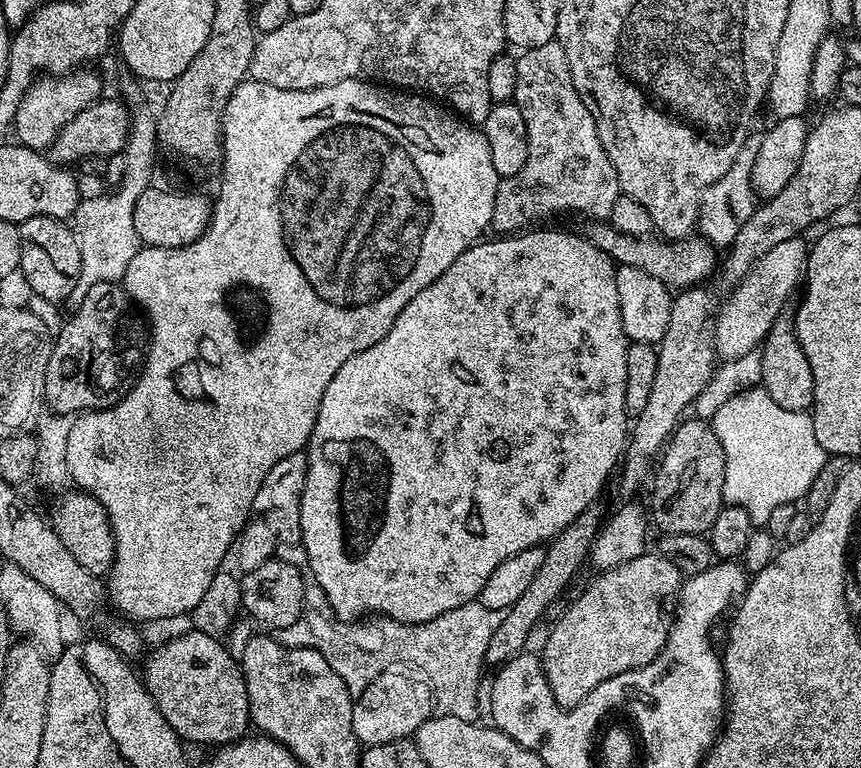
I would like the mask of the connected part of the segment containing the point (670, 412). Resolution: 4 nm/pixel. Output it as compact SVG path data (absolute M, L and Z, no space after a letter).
M708 286L683 289L672 301L670 326L666 326L666 334L658 345L658 374L654 374L650 402L646 402L645 408L631 421L622 467L618 472L620 492L624 498L635 497L632 495L643 486L644 479L646 484L654 461L661 455L672 431L691 409L698 394L702 394L702 388L710 382L712 373L718 367L716 339L712 333L717 307L718 296L716 300Z

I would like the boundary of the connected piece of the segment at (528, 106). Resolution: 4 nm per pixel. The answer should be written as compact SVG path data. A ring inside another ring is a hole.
M553 38L542 46L523 49L516 56L516 65L518 86L514 102L522 110L530 150L526 166L518 174L501 179L494 198L491 231L516 234L555 212L577 212L589 216L589 221L603 221L622 194L620 183L598 138L594 118L586 110L586 102L578 98L578 90L574 90L566 50Z

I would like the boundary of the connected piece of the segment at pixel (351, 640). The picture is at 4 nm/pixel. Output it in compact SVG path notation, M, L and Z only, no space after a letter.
M312 575L304 578L305 610L302 622L287 629L289 645L304 646L309 643L317 648L330 662L330 666L346 682L352 697L357 698L379 675L393 666L413 664L421 677L430 681L432 703L442 716L453 716L475 721L482 712L480 671L486 668L486 650L494 630L502 625L505 610L490 610L478 602L463 604L446 614L438 614L425 624L403 624L388 616L379 614L359 622L345 622L336 619L329 611L324 592Z

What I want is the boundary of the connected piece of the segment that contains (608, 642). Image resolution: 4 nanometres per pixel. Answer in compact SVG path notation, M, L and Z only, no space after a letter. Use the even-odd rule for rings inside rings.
M659 554L630 558L630 562L622 562L622 566L606 568L595 575L585 586L584 593L557 618L556 625L549 627L549 637L542 653L546 682L562 708L578 706L578 702L585 699L594 686L618 674L646 667L659 654L669 630L669 625L664 622L664 599L675 597L682 585L680 567Z

